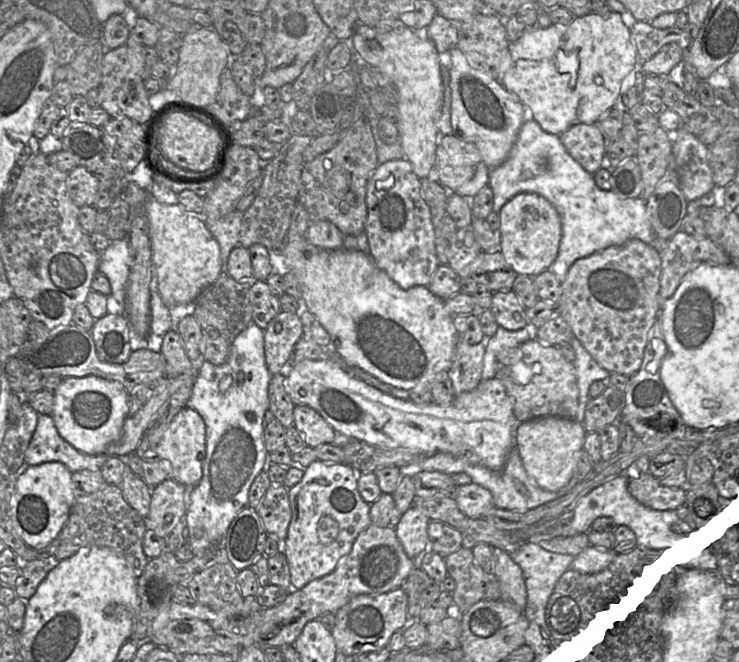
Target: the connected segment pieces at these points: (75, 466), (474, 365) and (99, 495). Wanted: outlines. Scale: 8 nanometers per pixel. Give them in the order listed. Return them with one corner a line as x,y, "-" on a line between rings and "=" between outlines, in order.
39,414
36,429
24,454
24,462
26,466
34,466
41,463
57,461
64,464
74,473
85,469
93,471
100,470
109,457
104,453
86,455
79,452
59,435
51,415
=
484,334
483,340
474,345
458,341
453,362
448,371
454,397
473,390
482,380
483,360
488,338
=
105,485
95,493
76,496
68,520
58,536
59,545
54,558
63,560
86,546
108,547
124,556
138,578
149,560
143,552
146,528
146,519
128,504
120,486

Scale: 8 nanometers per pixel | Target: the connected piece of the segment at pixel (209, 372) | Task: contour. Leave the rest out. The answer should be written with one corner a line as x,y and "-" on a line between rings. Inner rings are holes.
251,322
248,327
231,342
229,355
224,364
217,366
205,360
201,360
199,363
194,364
197,365
197,372
192,387
191,396
187,401
186,405
196,410
204,420
206,426
206,455
203,462
203,475
200,482
196,486
188,489
188,507
185,513
185,521
186,527
188,529
188,545
190,546
193,554
205,555
206,551
210,551
213,548
217,548
218,546
223,546
223,540
226,536
229,525
243,508
249,507
248,496
252,483
260,472
265,471
268,465
268,451
265,448
263,440
263,430
264,415
269,409
268,388
272,375
270,374
265,361
264,331
261,330
254,322
-
225,376
232,376
233,382
232,385
228,388
228,390
222,393
219,390
219,385
221,380

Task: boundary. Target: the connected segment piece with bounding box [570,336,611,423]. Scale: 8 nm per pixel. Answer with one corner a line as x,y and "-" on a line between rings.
575,336
571,339
570,343
575,352
575,360
573,361
573,365
575,367
579,389
578,412
576,415
576,420
579,423
583,423
586,406
591,399
589,396
591,384
599,380
608,380
611,373
602,368
592,358
592,356

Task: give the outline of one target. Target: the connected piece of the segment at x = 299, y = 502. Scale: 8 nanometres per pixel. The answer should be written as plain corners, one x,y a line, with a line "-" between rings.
319,460
309,465
302,479
289,489
289,501
292,518
287,536
282,542
282,553
290,569
291,589
301,589
307,583
333,572
339,561
351,552
359,534
372,524
370,504
361,497
358,474
351,466

